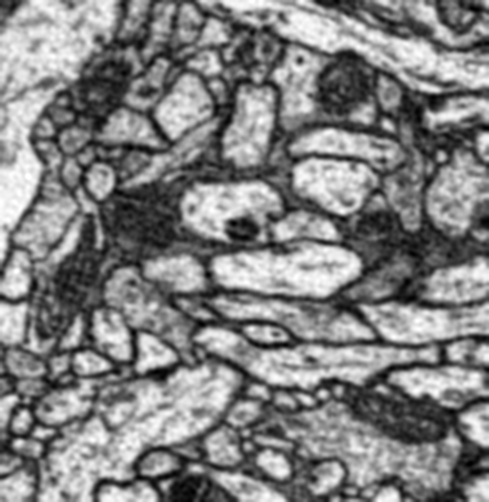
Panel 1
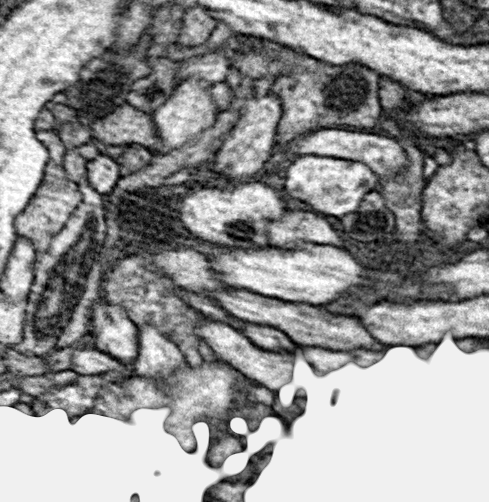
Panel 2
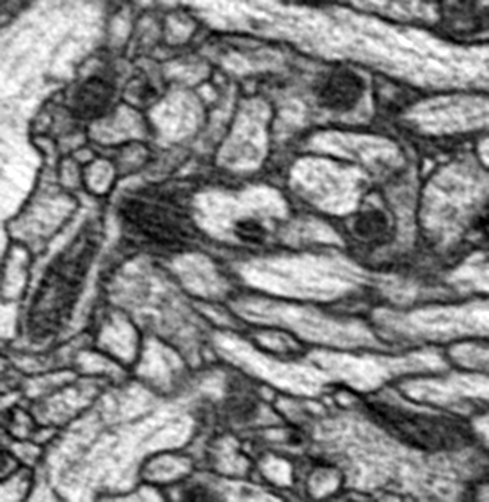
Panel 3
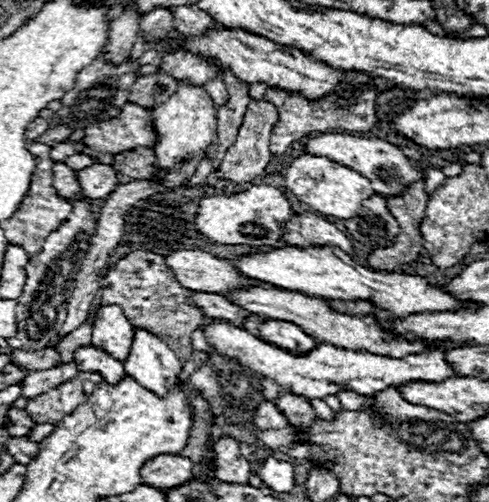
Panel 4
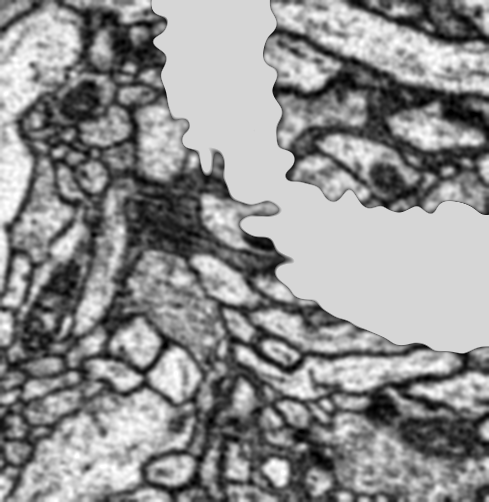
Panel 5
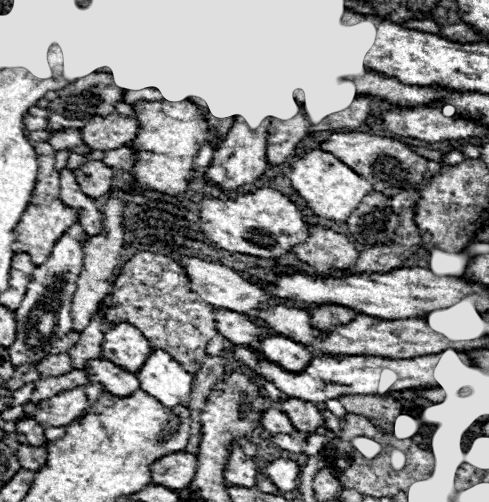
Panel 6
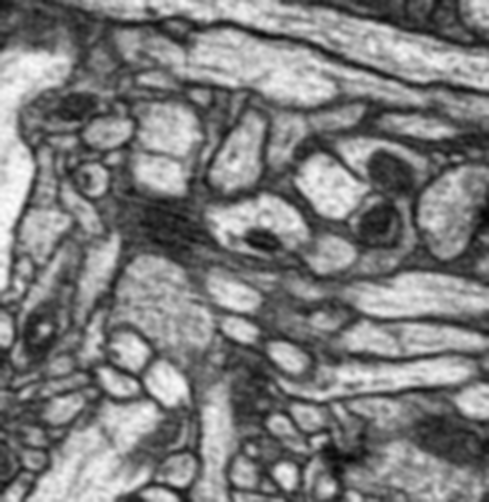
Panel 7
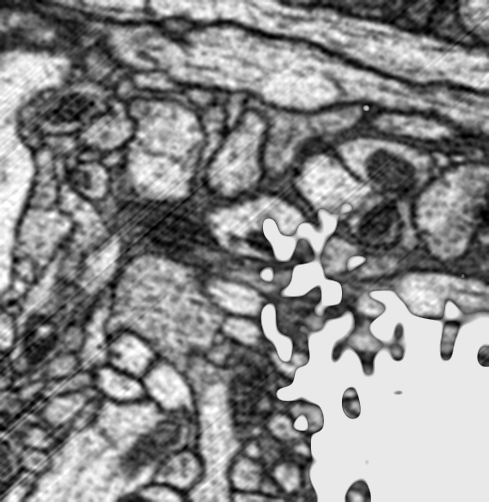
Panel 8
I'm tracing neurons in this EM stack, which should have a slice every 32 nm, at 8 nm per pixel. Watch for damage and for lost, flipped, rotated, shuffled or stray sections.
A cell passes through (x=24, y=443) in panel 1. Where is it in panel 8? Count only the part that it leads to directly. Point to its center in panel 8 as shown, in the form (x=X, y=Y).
(x=35, y=461)

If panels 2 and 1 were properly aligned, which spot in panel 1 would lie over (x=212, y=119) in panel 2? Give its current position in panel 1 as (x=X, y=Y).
(x=209, y=114)

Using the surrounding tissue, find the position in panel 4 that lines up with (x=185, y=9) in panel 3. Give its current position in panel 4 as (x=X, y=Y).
(x=198, y=0)

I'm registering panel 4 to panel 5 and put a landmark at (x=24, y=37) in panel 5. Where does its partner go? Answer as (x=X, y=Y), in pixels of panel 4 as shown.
(x=32, y=45)

